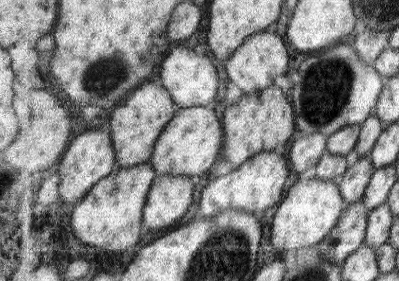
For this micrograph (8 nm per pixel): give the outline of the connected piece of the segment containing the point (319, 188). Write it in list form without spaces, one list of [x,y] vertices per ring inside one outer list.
[[[319,177],[299,180],[290,188],[288,196],[282,201],[275,215],[272,228],[273,245],[283,253],[319,245],[327,236],[332,235],[351,206],[335,180]]]

